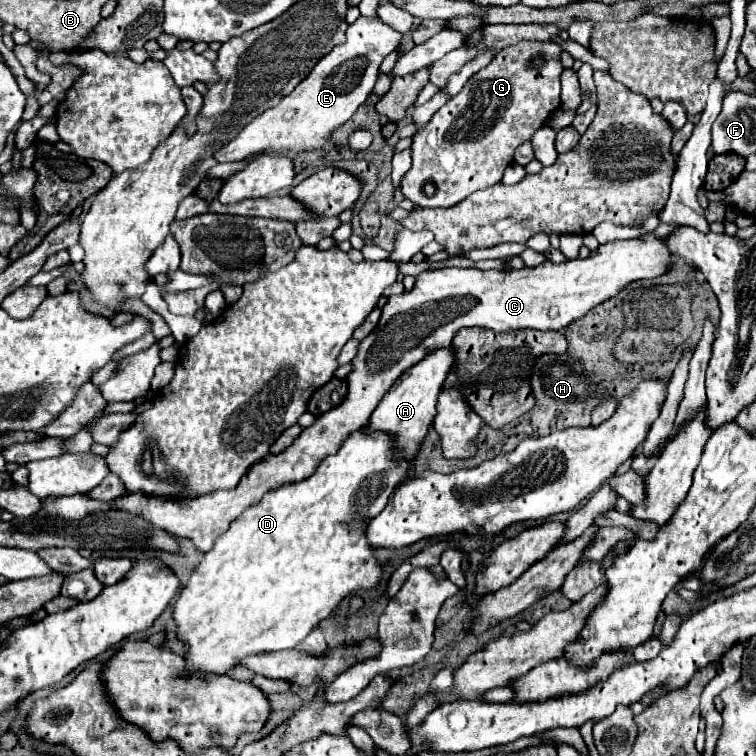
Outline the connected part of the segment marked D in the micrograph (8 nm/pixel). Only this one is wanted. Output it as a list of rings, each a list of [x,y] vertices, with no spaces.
[[[367,427],[359,429],[357,433],[351,433],[343,443],[341,449],[335,455],[323,457],[321,463],[317,465],[317,469],[313,471],[313,475],[309,475],[303,481],[297,483],[285,483],[279,485],[277,489],[271,489],[269,493],[265,493],[265,497],[257,503],[251,505],[249,509],[245,509],[233,523],[231,527],[217,539],[215,547],[211,551],[205,553],[203,561],[197,565],[197,569],[193,571],[189,583],[185,585],[185,589],[181,591],[177,603],[175,603],[175,623],[177,623],[177,637],[183,639],[187,643],[187,671],[189,673],[227,673],[231,667],[235,667],[239,663],[239,659],[253,655],[253,653],[263,653],[263,651],[283,651],[283,649],[293,649],[299,641],[303,641],[309,631],[321,621],[325,619],[343,597],[349,597],[361,589],[371,589],[379,583],[381,579],[381,567],[375,561],[373,549],[365,539],[365,527],[367,523],[379,515],[383,511],[383,507],[387,505],[391,493],[395,491],[395,487],[407,479],[409,475],[413,475],[413,461],[405,459],[405,455],[401,453],[397,439],[391,437],[391,433],[381,433],[381,431],[367,431]]]

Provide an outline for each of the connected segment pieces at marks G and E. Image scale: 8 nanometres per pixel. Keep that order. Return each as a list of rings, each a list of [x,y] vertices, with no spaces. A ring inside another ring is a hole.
[[[519,41],[517,45],[509,45],[509,49],[501,49],[487,67],[475,73],[467,85],[413,135],[413,167],[401,181],[403,195],[419,207],[451,207],[473,191],[499,183],[503,169],[513,161],[513,151],[521,143],[529,141],[533,133],[545,125],[547,117],[561,105],[559,75],[563,65],[559,53],[561,47],[553,41]]]
[[[359,17],[355,23],[349,25],[345,45],[337,45],[331,53],[327,53],[311,69],[305,81],[301,81],[301,85],[297,85],[287,97],[283,97],[277,107],[253,119],[253,123],[249,123],[233,141],[223,145],[223,149],[219,149],[213,157],[219,163],[227,163],[243,161],[251,155],[261,153],[287,151],[293,155],[303,155],[311,151],[323,151],[333,131],[349,121],[357,107],[363,105],[367,95],[373,91],[383,57],[395,51],[401,39],[403,35],[383,21]]]

